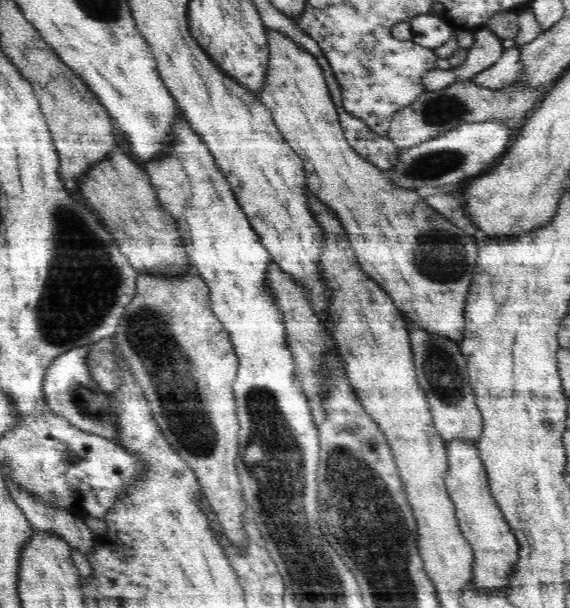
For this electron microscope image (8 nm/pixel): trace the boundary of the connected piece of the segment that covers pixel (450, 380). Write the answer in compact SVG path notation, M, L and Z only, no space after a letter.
M408 321L405 328L409 332L417 381L427 394L429 409L439 436L446 444L451 444L453 440L465 440L475 446L482 435L483 418L470 386L468 365L459 344L410 325Z

